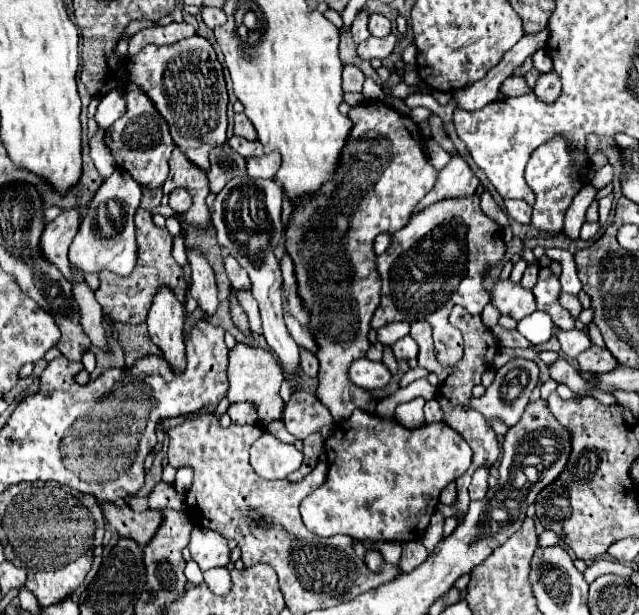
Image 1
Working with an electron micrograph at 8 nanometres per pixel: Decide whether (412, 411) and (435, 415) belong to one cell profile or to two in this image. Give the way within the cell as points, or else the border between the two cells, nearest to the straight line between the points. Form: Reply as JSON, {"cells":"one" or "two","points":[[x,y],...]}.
{"cells":"two","points":[[425,424],[425,415],[423,412],[423,408],[426,404],[426,401]]}

